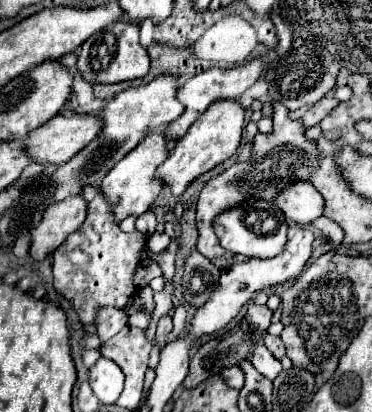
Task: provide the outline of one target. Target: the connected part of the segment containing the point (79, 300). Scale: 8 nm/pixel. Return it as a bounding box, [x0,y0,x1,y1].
[53,186,147,324]

